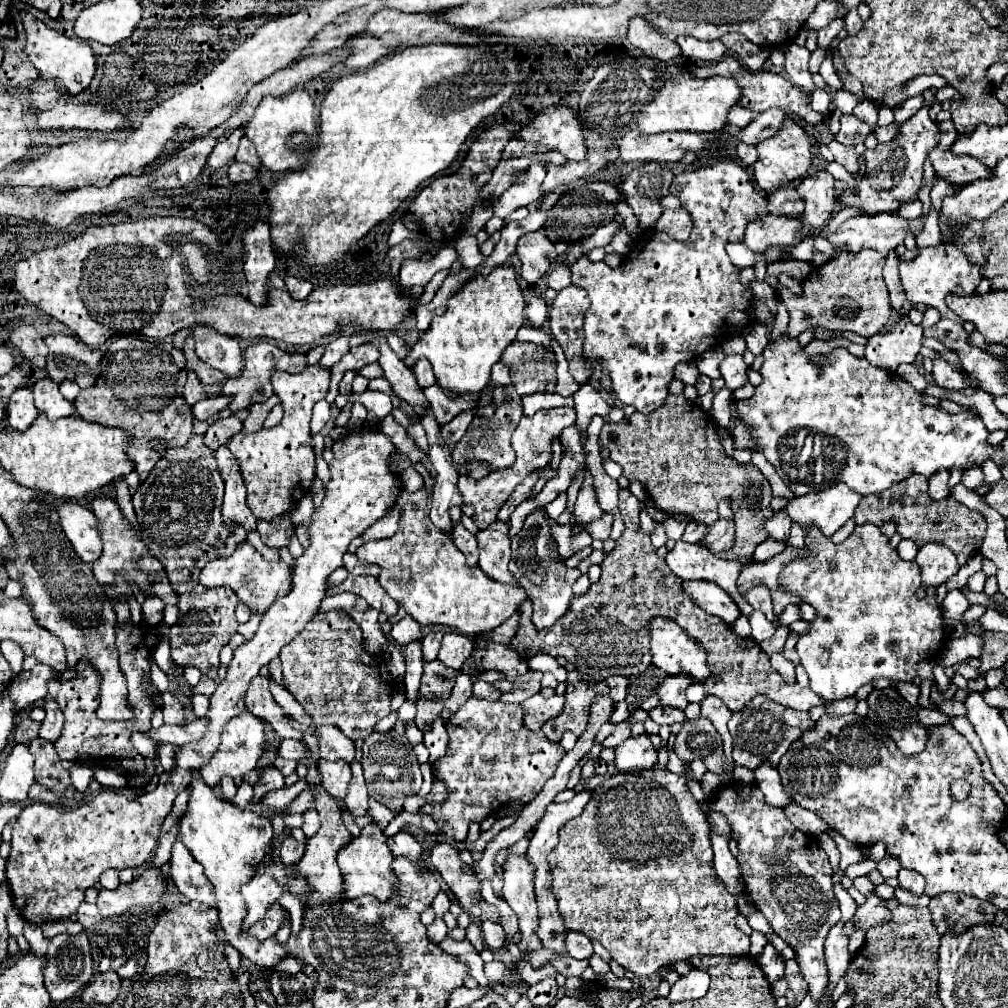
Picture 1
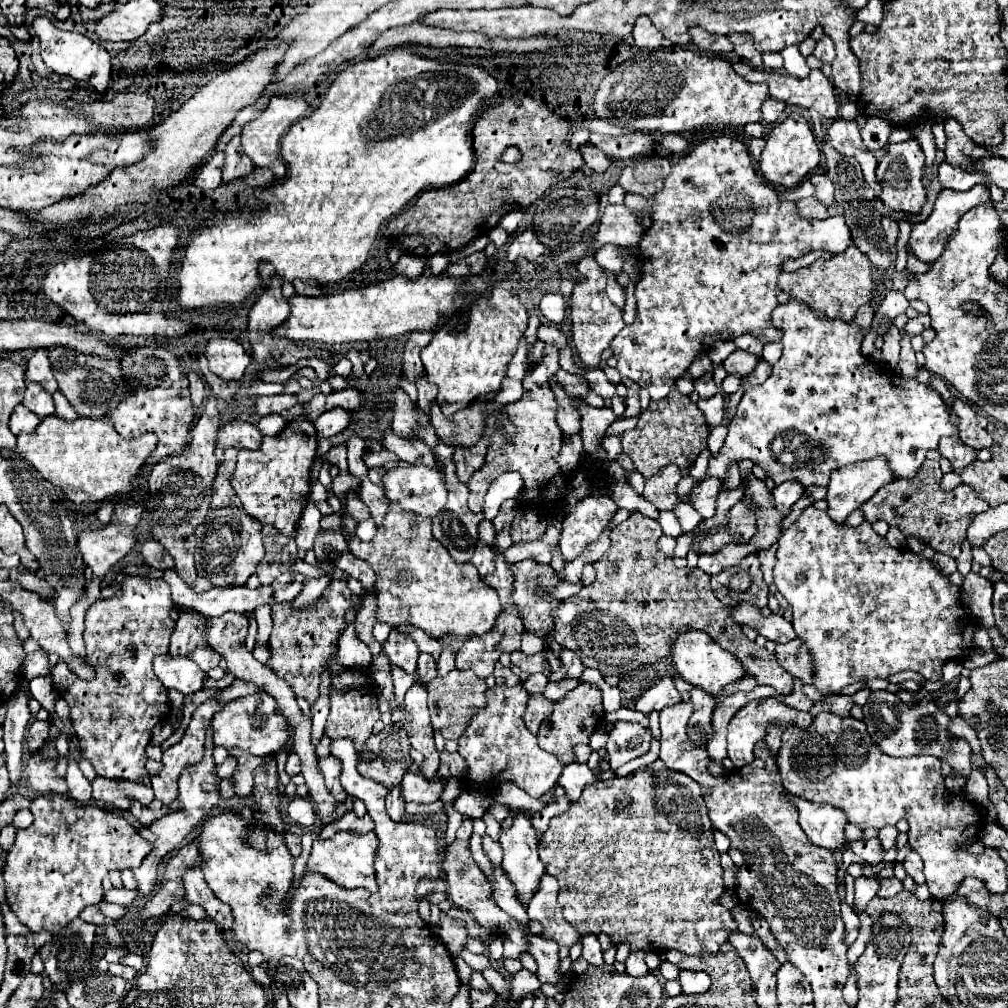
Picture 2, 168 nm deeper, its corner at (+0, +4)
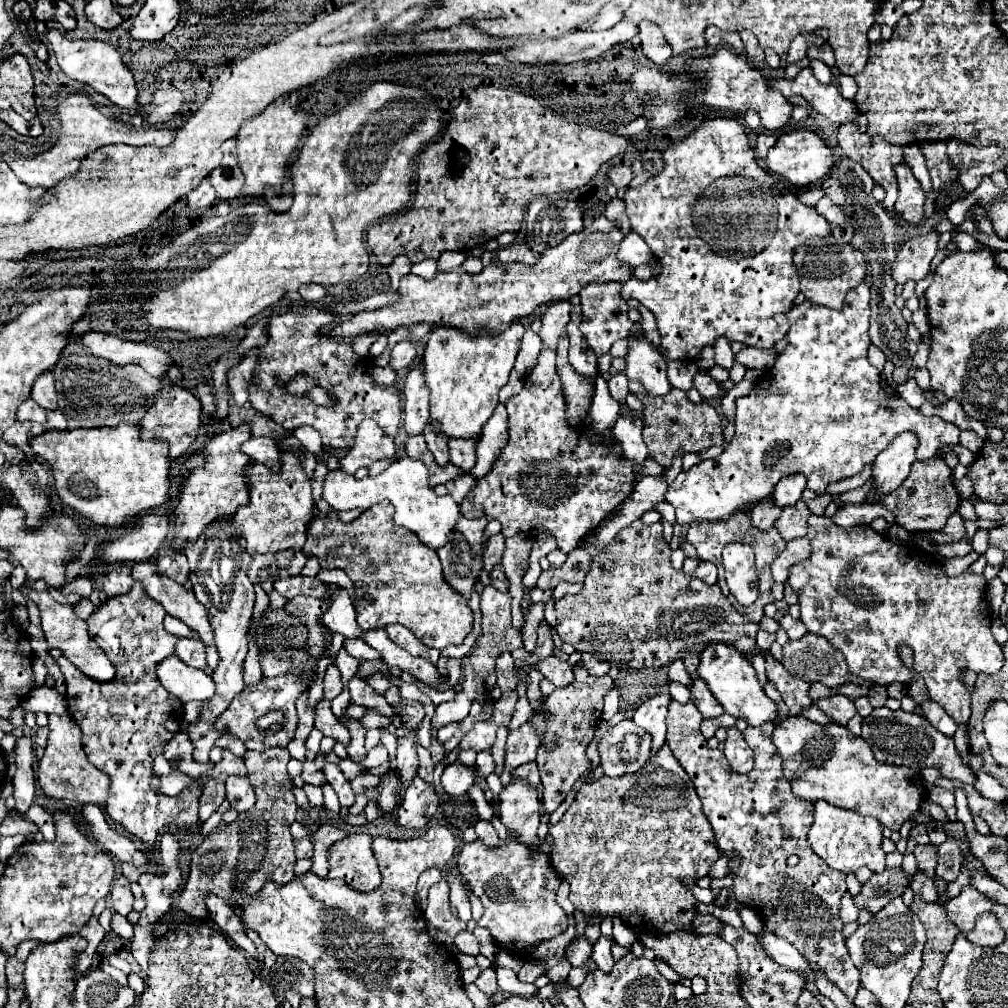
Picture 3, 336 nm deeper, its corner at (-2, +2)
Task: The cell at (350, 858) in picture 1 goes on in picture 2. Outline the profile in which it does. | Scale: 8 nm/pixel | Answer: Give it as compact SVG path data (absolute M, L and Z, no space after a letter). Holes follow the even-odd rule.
M338 832L328 840L316 838L306 870L320 872L326 878L330 878L334 884L338 884L344 890L354 888L366 888L370 894L378 892L378 882L374 874L374 858L378 852L378 838L374 832L368 834L356 834L356 832Z

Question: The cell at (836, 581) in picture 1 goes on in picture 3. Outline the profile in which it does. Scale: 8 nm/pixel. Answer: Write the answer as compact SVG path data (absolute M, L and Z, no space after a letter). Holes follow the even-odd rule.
M812 514L808 518L808 540L812 556L790 570L788 584L796 590L800 602L800 620L808 632L828 638L846 658L848 670L872 684L890 686L894 682L908 686L910 674L918 674L930 694L956 724L970 720L970 690L960 684L958 674L962 668L976 673L996 673L1004 664L1002 647L991 632L992 615L986 602L986 578L982 574L962 572L960 576L946 576L942 566L912 548L910 544L896 544L882 538L870 526L840 528L828 516ZM898 644L910 644L914 650L914 666L908 670L900 656Z

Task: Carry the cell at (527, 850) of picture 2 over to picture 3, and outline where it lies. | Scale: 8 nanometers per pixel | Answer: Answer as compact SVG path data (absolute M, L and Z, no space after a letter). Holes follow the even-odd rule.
M512 778L508 786L498 794L500 798L500 820L508 830L514 830L518 836L514 840L536 850L536 830L540 824L540 798L538 790L528 784L524 778Z

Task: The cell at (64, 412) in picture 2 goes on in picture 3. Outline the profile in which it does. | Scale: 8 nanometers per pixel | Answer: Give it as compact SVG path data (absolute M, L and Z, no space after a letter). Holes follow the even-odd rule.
M60 410L48 412L48 420L44 424L44 430L64 430L66 428L66 418L62 416Z

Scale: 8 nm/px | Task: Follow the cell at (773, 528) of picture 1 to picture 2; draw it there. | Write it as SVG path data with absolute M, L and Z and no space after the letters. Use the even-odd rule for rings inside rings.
M786 482L786 484L780 484L772 490L772 498L774 498L774 506L780 514L788 516L790 514L790 508L802 498L802 492L804 488L798 484L798 482Z

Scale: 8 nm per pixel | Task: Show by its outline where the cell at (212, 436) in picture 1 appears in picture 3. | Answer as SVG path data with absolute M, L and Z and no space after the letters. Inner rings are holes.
M252 438L248 440L248 444L242 446L242 450L244 454L248 452L248 456L256 462L280 472L280 450L272 438Z

